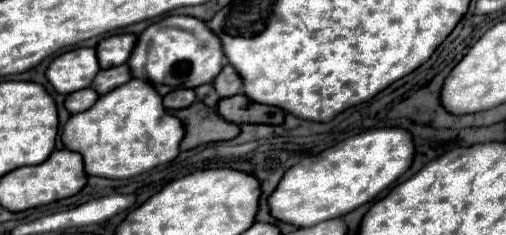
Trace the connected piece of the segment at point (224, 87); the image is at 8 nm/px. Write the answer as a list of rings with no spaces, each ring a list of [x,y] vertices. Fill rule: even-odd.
[[[227,64],[219,76],[213,80],[213,88],[219,94],[219,98],[227,98],[227,96],[235,96],[237,92],[241,92],[241,78],[239,74]]]

